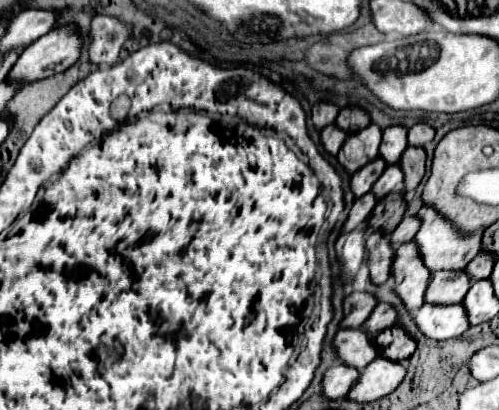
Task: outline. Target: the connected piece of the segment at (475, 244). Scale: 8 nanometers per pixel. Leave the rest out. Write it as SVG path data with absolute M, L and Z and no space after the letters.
M425 205L419 211L419 217L423 219L423 229L415 235L415 241L419 241L419 249L423 249L423 261L427 261L427 269L431 273L439 269L463 269L471 263L475 255L483 249L483 229L473 233L473 235L463 235L453 221L449 221L441 211L437 211L433 205Z

